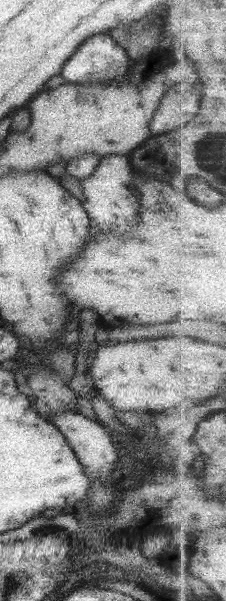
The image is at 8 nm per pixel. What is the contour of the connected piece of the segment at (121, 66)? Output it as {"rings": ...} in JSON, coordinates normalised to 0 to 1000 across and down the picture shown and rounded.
{"rings":[[[478,52],[372,65],[292,98],[261,118],[288,136],[451,140],[553,125],[584,101]]]}

